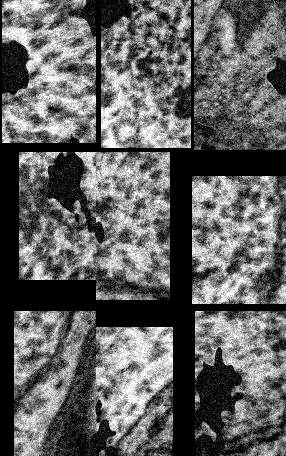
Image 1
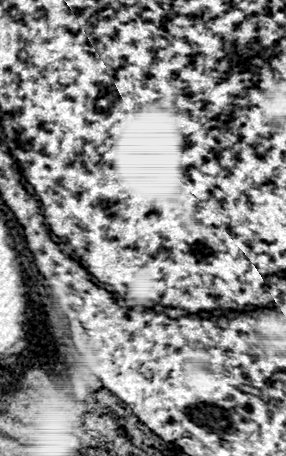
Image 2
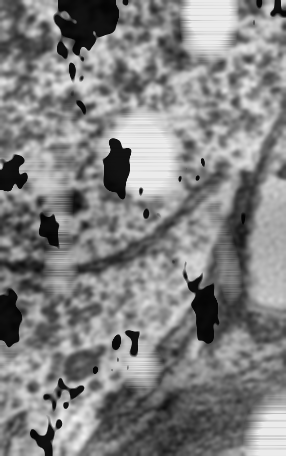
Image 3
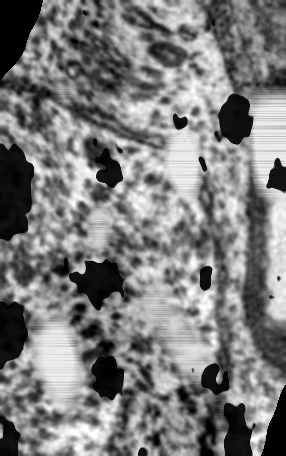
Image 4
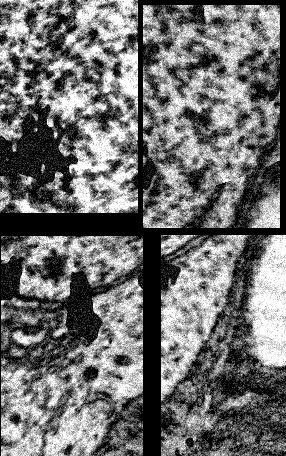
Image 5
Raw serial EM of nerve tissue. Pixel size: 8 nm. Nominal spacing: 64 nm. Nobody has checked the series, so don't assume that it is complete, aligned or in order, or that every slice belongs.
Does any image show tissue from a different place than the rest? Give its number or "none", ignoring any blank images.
none

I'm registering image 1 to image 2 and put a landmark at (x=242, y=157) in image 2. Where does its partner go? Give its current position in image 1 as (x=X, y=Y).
(x=96, y=172)

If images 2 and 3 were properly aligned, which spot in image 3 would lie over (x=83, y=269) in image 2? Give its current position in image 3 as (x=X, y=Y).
(x=187, y=201)

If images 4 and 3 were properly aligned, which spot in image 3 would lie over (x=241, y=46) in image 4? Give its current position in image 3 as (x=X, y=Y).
(x=156, y=385)

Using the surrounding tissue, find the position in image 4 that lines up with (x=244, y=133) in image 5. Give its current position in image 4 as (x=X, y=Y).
(x=196, y=324)

